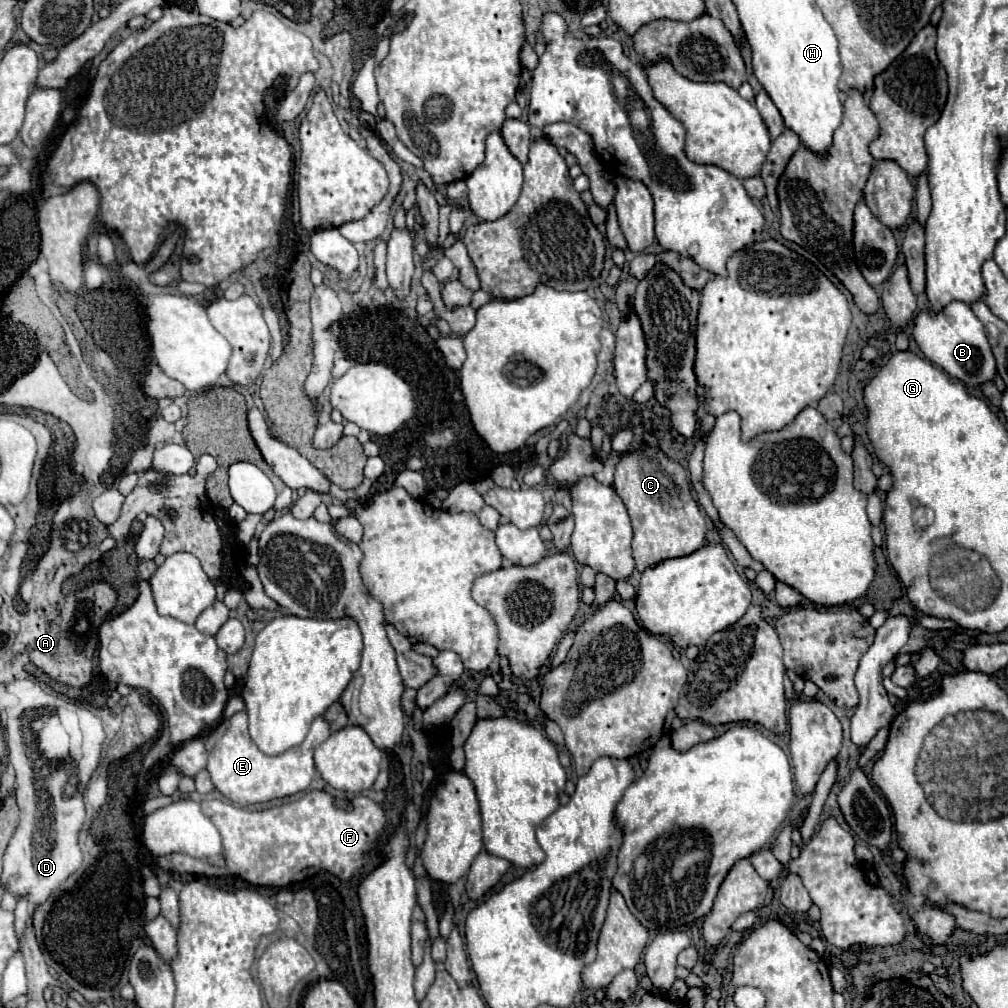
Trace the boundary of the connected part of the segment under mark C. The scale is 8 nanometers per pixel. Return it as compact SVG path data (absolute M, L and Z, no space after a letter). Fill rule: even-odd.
M641 442L637 448L625 452L617 462L615 470L615 490L623 498L623 504L629 510L631 524L633 524L633 558L637 562L637 570L643 572L647 566L653 566L667 558L679 558L695 552L707 540L707 520L703 518L697 502L691 496L691 488L687 482L685 468L667 458L659 446L651 446Z

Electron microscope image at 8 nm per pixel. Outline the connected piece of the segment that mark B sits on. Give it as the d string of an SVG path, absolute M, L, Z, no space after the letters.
M953 300L941 312L919 312L913 320L913 338L931 362L939 364L949 376L961 380L967 386L981 388L983 382L995 378L997 366L983 324L965 302Z

